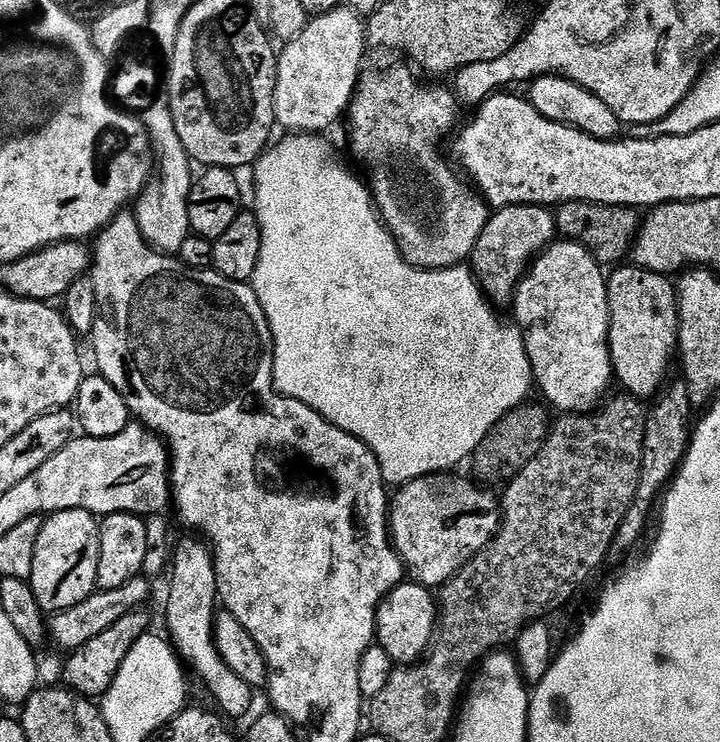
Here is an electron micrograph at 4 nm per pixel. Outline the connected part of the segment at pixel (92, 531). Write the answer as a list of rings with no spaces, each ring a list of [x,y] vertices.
[[[84,509],[62,510],[49,515],[43,521],[41,533],[38,534],[37,546],[34,548],[33,572],[30,579],[33,593],[36,595],[37,604],[44,614],[65,612],[78,602],[82,602],[97,591],[96,579],[98,578],[98,555],[94,550],[100,546],[100,520]]]

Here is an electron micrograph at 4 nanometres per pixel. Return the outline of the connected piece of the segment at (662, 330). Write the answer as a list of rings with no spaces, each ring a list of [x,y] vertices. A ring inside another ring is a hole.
[[[620,266],[607,277],[608,281],[608,350],[612,355],[615,379],[625,393],[644,402],[655,397],[665,383],[668,367],[673,367],[677,355],[678,312],[676,310],[676,285],[667,275],[635,266]]]

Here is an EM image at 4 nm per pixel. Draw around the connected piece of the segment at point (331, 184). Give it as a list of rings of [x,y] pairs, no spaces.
[[[288,134],[285,135],[285,140],[281,144],[273,143],[271,147],[267,149],[261,155],[260,159],[256,161],[254,165],[254,171],[256,171],[256,205],[254,205],[254,211],[256,214],[256,220],[260,223],[260,233],[262,234],[262,250],[260,251],[260,257],[258,258],[258,270],[254,270],[250,281],[251,291],[254,293],[255,303],[260,303],[259,311],[262,313],[263,319],[266,321],[266,327],[269,332],[272,333],[272,383],[279,395],[290,398],[291,400],[297,400],[302,402],[306,406],[310,406],[318,414],[322,414],[324,420],[328,420],[334,426],[338,426],[338,430],[342,430],[346,434],[350,434],[354,438],[358,438],[366,446],[370,446],[370,450],[378,458],[380,463],[380,469],[384,475],[385,481],[389,485],[396,484],[395,486],[403,486],[410,481],[423,476],[433,476],[436,473],[447,473],[450,468],[456,468],[460,463],[467,461],[471,457],[475,448],[488,434],[492,427],[506,414],[510,414],[515,408],[523,405],[529,398],[528,391],[533,391],[534,377],[532,374],[532,363],[530,358],[526,354],[526,346],[524,345],[524,336],[520,333],[519,328],[515,323],[509,322],[508,324],[504,320],[500,320],[500,316],[495,307],[490,303],[484,292],[481,291],[481,287],[473,275],[471,267],[457,266],[454,268],[437,268],[435,270],[425,270],[423,268],[413,268],[412,265],[405,262],[402,258],[402,254],[398,250],[396,245],[396,239],[393,238],[388,229],[385,228],[383,220],[378,218],[378,213],[375,204],[372,203],[372,195],[369,189],[360,180],[355,180],[350,173],[344,168],[339,168],[338,165],[332,161],[332,156],[328,153],[328,148],[323,144],[321,137],[316,134]]]

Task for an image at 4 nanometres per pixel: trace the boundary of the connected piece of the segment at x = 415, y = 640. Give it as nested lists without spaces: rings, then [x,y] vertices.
[[[401,582],[377,606],[374,613],[374,640],[381,652],[388,655],[396,666],[415,664],[427,653],[432,643],[432,633],[436,631],[438,604],[433,593],[423,585]]]

